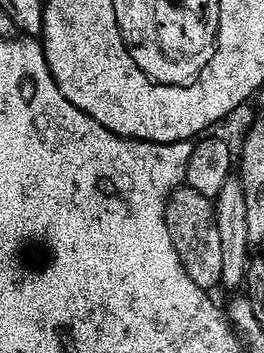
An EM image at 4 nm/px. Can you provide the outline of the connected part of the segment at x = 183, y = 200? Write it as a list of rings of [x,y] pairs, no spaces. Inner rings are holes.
[[[181,186],[172,193],[168,199],[168,229],[174,242],[174,250],[178,252],[178,258],[194,286],[205,290],[220,288],[222,284],[222,262],[224,261],[224,251],[222,250],[222,238],[220,237],[220,221],[218,219],[217,209],[213,201],[202,194],[193,192],[187,186]]]

